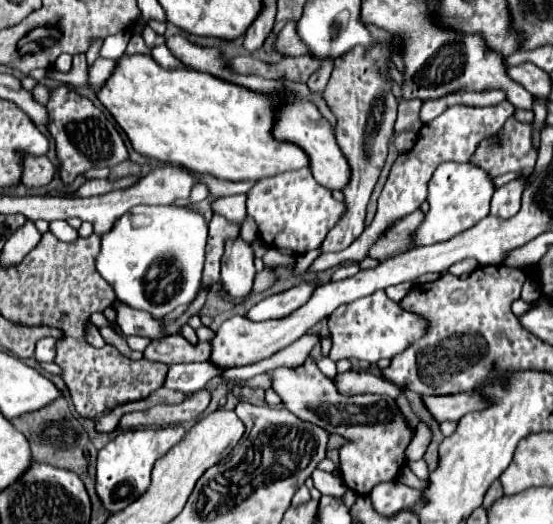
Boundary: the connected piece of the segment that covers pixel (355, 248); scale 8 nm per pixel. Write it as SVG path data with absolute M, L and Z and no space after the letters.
M503 101L499 105L493 107L467 107L467 105L453 105L447 111L443 111L437 119L433 119L431 123L423 125L419 131L419 137L413 145L411 151L401 153L389 173L389 179L385 183L385 189L379 197L379 207L377 207L377 215L373 219L373 223L361 233L361 237L349 245L347 249L339 251L339 253L323 253L321 257L315 259L315 263L309 267L309 271L323 271L329 267L337 267L345 261L361 261L367 257L367 249L371 247L371 243L375 243L375 239L379 239L379 235L387 229L387 225L395 223L395 219L401 219L403 215L409 215L411 211L419 209L423 201L427 201L427 187L429 181L435 173L435 169L445 161L455 161L455 163L467 163L471 159L471 155L475 153L475 147L481 139L497 133L503 123L513 115L515 107L509 101Z

